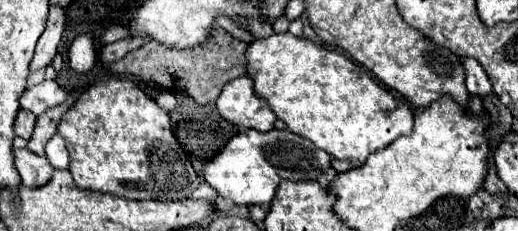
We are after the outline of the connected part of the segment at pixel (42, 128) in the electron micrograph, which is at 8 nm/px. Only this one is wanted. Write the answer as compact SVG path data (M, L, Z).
M70 95L64 105L52 107L52 109L48 109L46 113L42 113L42 115L38 117L36 127L34 127L34 133L32 133L32 137L28 139L28 145L26 145L28 151L32 151L32 153L36 153L36 155L44 155L44 145L46 145L46 141L56 133L56 127L58 127L58 121L60 121L62 113L68 111L68 107L74 103L74 99L76 99L76 95Z

